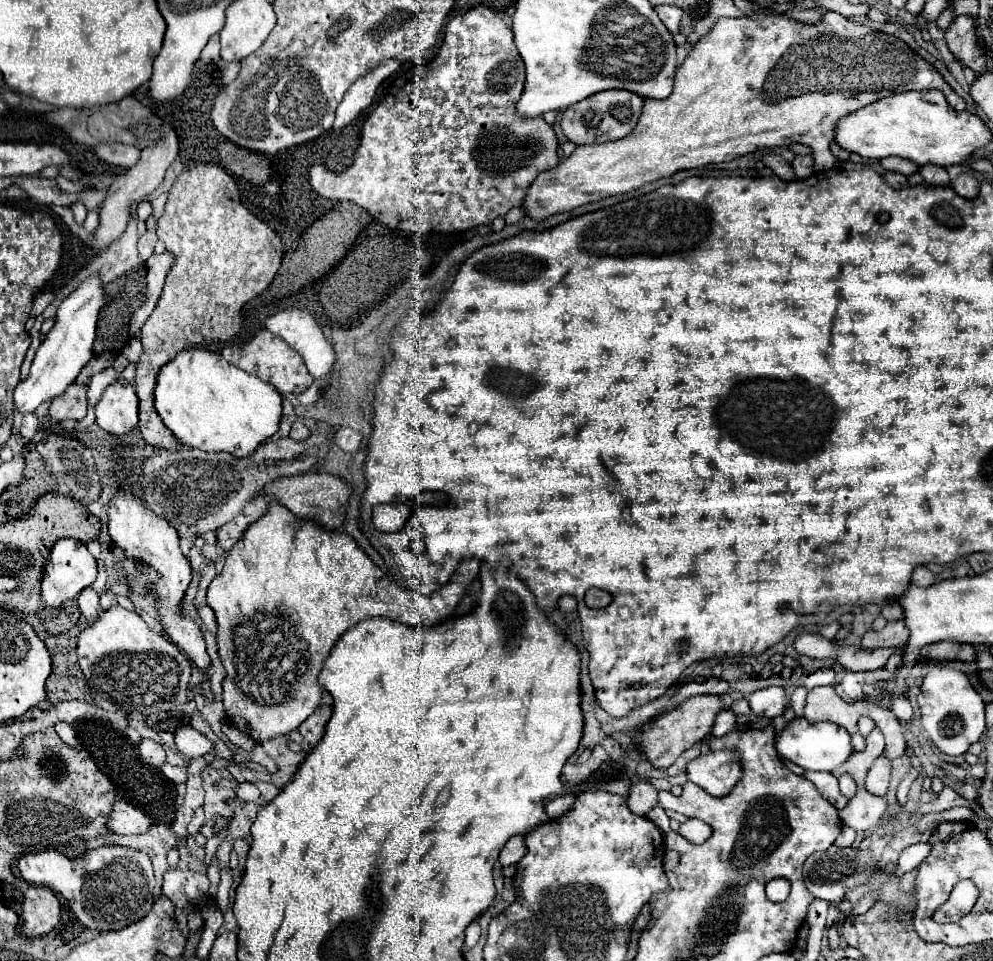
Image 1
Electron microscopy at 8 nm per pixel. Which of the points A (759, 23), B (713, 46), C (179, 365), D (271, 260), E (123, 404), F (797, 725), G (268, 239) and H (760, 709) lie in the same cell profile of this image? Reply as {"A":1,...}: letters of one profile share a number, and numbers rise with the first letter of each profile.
{"A":1,"B":1,"C":2,"D":3,"E":4,"F":5,"G":3,"H":6}

